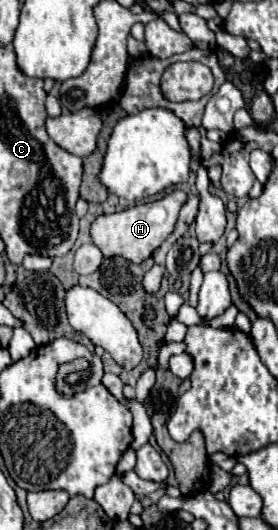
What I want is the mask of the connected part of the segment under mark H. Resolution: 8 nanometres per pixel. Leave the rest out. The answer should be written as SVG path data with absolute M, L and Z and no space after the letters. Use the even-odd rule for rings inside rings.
M174 190L172 194L150 202L150 204L138 204L134 208L116 212L116 214L108 214L108 216L100 216L96 218L96 222L90 228L92 240L94 244L102 250L104 256L124 256L126 260L132 262L142 262L148 256L152 256L152 252L166 240L166 236L174 230L176 220L178 220L178 212L184 206L184 202L188 200L186 192L182 190Z

